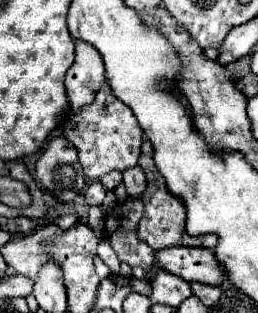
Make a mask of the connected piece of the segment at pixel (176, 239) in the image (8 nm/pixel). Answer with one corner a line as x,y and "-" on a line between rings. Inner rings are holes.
144,140
142,144
142,156
140,156
140,168
146,174
148,186
142,194
142,202
144,202
144,218
138,224
138,238
148,242
154,250
162,250
162,248
170,248
170,246
202,246
202,248
214,248
218,242
218,236
214,234
204,234
204,236
190,236
184,226
186,226
186,210
184,204
180,202
180,198
174,198
172,192
166,190
166,182
162,178
162,174
156,170
156,164
152,160
152,144

